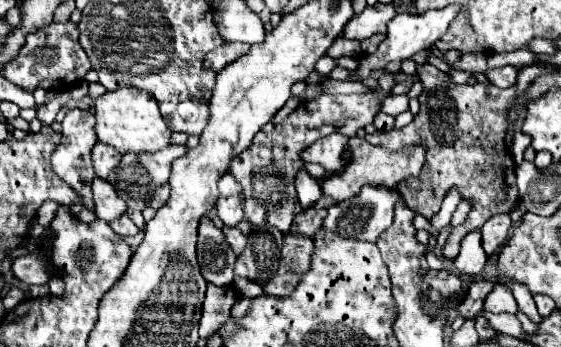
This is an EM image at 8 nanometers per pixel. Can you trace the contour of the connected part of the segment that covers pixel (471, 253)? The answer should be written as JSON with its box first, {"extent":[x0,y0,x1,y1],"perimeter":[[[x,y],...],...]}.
{"extent":[454,230,486,276],"perimeter":[[[480,230],[468,232],[460,242],[460,254],[456,256],[454,264],[462,276],[476,276],[482,272],[486,264],[486,252],[480,244]]]}

